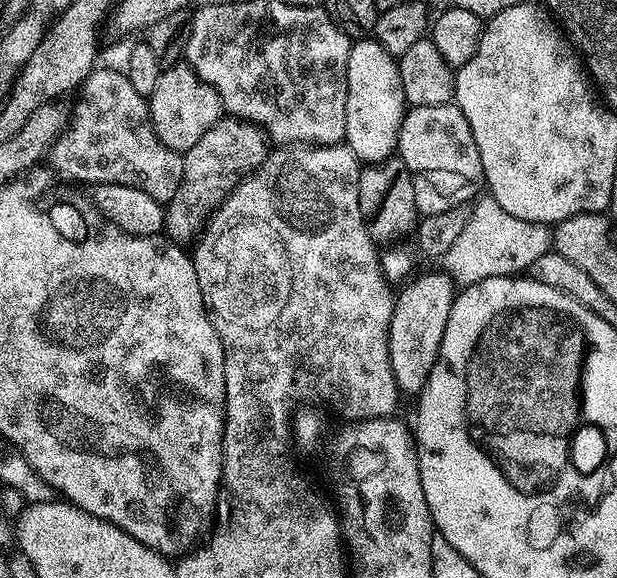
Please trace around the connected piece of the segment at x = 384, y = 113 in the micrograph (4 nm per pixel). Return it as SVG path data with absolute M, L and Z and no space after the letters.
M357 40L350 45L347 60L347 128L344 145L362 163L384 162L394 157L401 121L405 119L407 103L403 96L403 84L399 80L398 59L388 54L376 40Z

